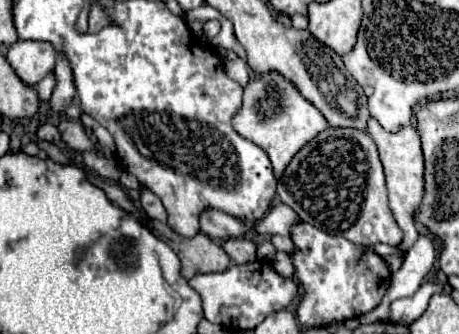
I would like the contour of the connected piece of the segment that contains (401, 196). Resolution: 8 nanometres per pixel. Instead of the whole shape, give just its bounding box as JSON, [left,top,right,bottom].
[367,118,423,274]

